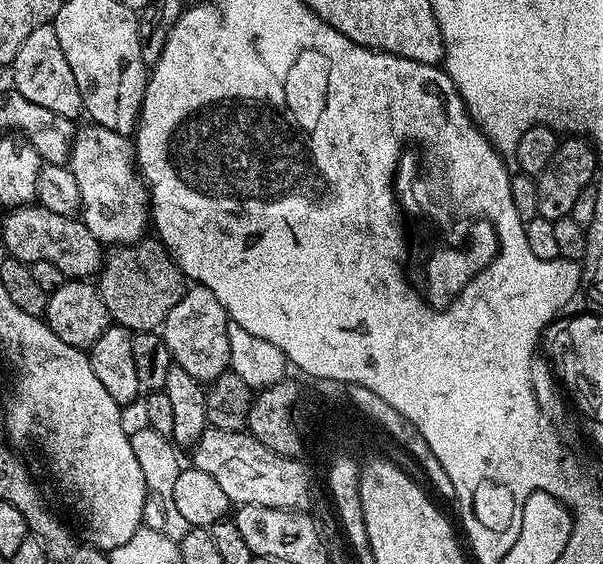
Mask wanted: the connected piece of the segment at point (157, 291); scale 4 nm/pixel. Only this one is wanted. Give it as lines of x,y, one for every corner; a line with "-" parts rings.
160,238
136,250
112,248
108,272
105,280
97,286
104,294
116,324
136,333
156,332
169,310
176,308
197,284
193,271
184,268
176,254

